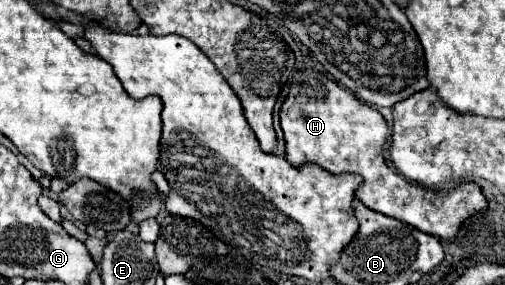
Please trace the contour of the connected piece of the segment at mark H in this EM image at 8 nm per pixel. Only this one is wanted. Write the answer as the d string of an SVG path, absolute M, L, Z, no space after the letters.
M304 70L294 74L290 94L280 112L280 124L286 138L286 160L292 166L316 164L330 174L360 174L364 184L356 190L356 196L364 206L406 222L430 236L454 240L462 222L488 208L482 190L472 182L460 184L448 193L431 191L390 170L382 156L390 132L384 116L372 106L362 104L352 92L340 88L322 72Z

